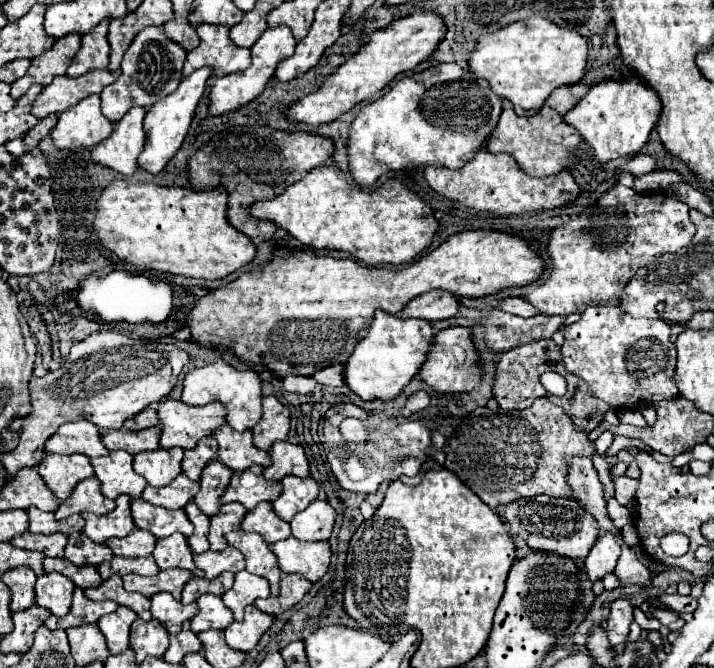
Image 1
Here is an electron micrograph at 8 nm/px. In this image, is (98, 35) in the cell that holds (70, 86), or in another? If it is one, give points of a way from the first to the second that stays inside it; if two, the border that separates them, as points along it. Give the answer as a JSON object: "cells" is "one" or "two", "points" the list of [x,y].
{"cells":"two","points":[[67,74],[69,75],[69,77],[78,77],[79,75],[84,75],[89,71],[109,68]]}

